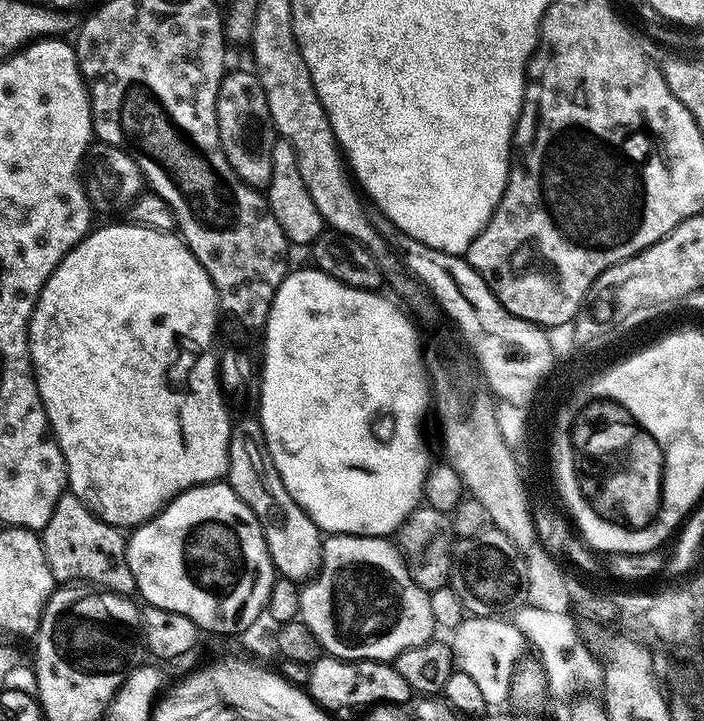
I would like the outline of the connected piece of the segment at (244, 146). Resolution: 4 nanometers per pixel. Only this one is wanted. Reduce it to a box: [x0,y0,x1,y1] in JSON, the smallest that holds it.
[216,71,274,190]

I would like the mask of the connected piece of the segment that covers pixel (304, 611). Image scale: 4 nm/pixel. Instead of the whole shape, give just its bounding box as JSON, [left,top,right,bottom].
[299,534,436,662]

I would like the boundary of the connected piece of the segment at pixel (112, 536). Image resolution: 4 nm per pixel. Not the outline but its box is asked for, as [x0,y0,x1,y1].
[42,494,136,594]

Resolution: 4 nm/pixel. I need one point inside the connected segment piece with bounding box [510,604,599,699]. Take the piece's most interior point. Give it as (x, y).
(568, 662)

